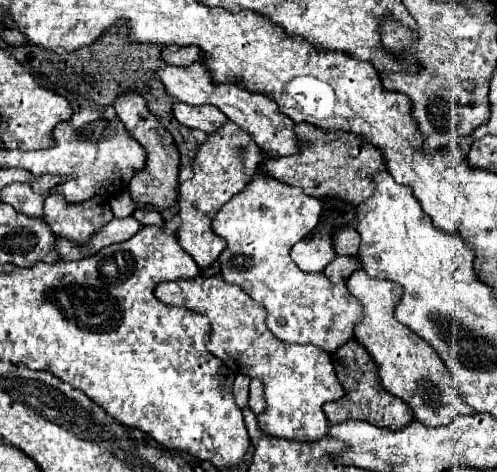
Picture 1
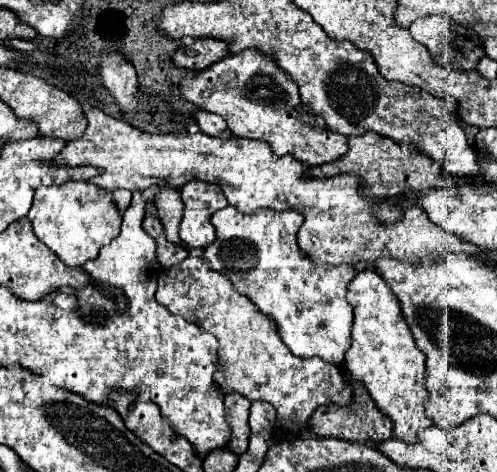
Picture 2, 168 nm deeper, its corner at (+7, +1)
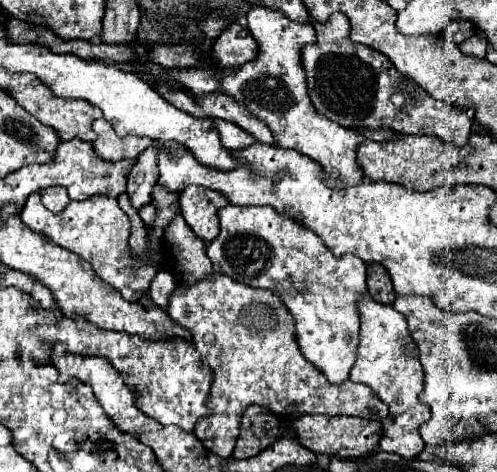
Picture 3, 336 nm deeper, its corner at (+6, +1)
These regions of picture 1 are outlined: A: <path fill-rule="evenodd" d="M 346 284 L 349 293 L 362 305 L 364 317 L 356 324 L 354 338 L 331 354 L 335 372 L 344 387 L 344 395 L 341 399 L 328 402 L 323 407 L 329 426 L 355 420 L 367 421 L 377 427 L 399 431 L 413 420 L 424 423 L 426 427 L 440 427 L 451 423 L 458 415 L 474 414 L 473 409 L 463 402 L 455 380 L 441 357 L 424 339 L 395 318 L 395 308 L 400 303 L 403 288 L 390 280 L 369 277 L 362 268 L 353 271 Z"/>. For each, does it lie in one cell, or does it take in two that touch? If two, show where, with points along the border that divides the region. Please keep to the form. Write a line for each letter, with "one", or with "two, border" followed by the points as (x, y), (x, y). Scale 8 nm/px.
A: two, border (354, 339), (365, 348), (375, 363), (380, 384), (408, 406), (414, 419)

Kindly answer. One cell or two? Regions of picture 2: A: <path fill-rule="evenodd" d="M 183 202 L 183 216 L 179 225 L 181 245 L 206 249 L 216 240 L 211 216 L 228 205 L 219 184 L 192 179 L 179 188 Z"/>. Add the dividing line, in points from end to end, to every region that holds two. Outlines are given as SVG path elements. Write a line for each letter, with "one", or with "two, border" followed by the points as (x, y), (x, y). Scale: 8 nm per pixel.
A: one

